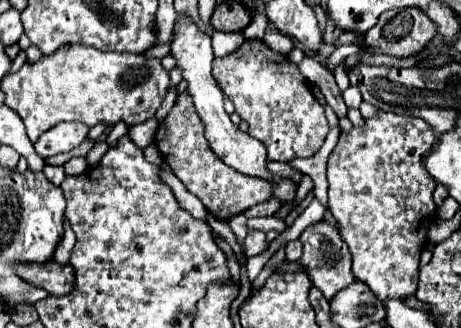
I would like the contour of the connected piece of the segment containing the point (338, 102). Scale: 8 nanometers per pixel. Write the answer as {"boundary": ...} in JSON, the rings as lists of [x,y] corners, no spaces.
{"boundary":[[[306,55],[302,59],[298,69],[310,83],[316,83],[320,87],[326,103],[334,109],[334,113],[338,117],[344,117],[346,115],[346,105],[344,105],[344,99],[342,99],[342,93],[340,93],[336,81],[334,81],[334,75],[322,63],[312,59],[310,55]]]}

